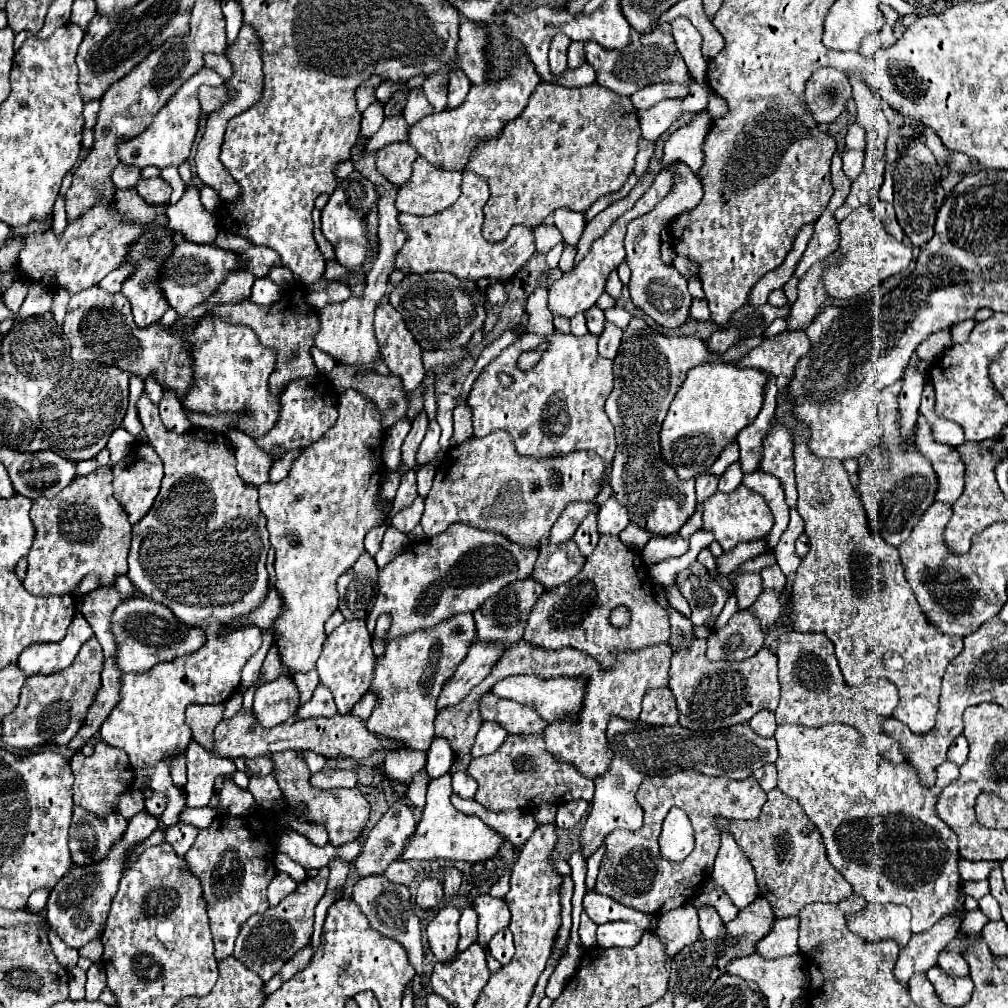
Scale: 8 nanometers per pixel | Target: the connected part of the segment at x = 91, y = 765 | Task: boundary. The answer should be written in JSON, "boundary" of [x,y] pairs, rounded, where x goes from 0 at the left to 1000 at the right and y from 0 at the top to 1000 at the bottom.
{"boundary":[[[101,734],[95,736],[91,750],[83,750],[81,746],[75,746],[69,754],[69,760],[71,760],[73,772],[75,772],[73,774],[73,798],[93,806],[99,812],[113,806],[119,788],[129,784],[129,780],[133,776],[133,764],[127,758],[127,750],[123,750],[123,746],[103,738]]]}

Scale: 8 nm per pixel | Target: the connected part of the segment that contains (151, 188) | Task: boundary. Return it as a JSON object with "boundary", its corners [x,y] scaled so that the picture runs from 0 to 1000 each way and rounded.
{"boundary":[[[139,177],[135,183],[135,188],[149,204],[165,204],[169,200],[171,187],[161,177],[149,177],[149,179]]]}

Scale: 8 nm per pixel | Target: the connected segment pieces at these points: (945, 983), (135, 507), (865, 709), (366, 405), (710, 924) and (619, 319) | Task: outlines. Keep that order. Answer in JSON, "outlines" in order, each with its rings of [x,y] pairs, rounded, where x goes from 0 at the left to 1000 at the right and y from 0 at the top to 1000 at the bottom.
{"outlines":[[[[925,958],[921,962],[921,972],[927,976],[931,988],[935,990],[937,996],[940,998],[956,998],[962,994],[962,986],[964,986],[964,972],[962,968],[940,968],[937,962],[933,962],[931,958]]],[[[137,440],[131,444],[131,448],[117,458],[113,464],[113,494],[121,500],[121,504],[127,510],[129,520],[137,520],[151,504],[153,494],[157,492],[159,486],[159,476],[161,476],[161,456],[159,452],[151,446],[147,440]]],[[[774,623],[772,627],[772,663],[776,692],[770,702],[772,718],[794,720],[817,720],[823,716],[835,716],[849,722],[855,730],[867,730],[875,726],[875,714],[885,710],[891,698],[889,681],[877,671],[859,671],[851,681],[843,681],[835,673],[827,641],[817,629],[796,629]]],[[[351,387],[339,389],[333,423],[327,425],[317,438],[306,442],[296,456],[292,456],[284,476],[274,480],[266,478],[256,484],[256,502],[266,516],[264,524],[268,528],[268,540],[274,544],[274,585],[278,591],[282,591],[282,611],[278,611],[274,619],[274,631],[260,661],[262,677],[272,675],[272,671],[278,669],[308,667],[313,661],[323,635],[321,617],[335,605],[333,575],[337,569],[349,563],[349,560],[361,548],[361,532],[365,526],[381,520],[383,516],[377,512],[377,504],[373,504],[373,484],[377,484],[377,472],[381,468],[379,417],[381,413],[363,393]]],[[[694,901],[694,923],[702,933],[714,931],[718,929],[718,917],[714,913],[714,909],[710,909],[710,905],[706,905],[706,901]]],[[[605,306],[605,308],[601,308],[601,317],[619,327],[625,321],[627,313],[619,306]]]]}

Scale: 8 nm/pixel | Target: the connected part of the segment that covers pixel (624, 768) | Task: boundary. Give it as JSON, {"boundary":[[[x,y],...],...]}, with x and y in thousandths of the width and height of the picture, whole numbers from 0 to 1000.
{"boundary":[[[607,710],[603,716],[603,740],[609,750],[603,764],[589,774],[591,786],[587,802],[575,825],[579,853],[599,837],[599,831],[607,823],[633,823],[637,819],[637,802],[631,798],[629,788],[643,770],[669,768],[673,764],[685,762],[700,770],[722,770],[728,774],[738,774],[746,770],[748,764],[756,762],[758,758],[768,758],[772,752],[770,734],[754,732],[742,718],[732,718],[710,726],[687,726],[683,722],[675,722],[673,718],[643,720],[639,716],[623,716]]]}

